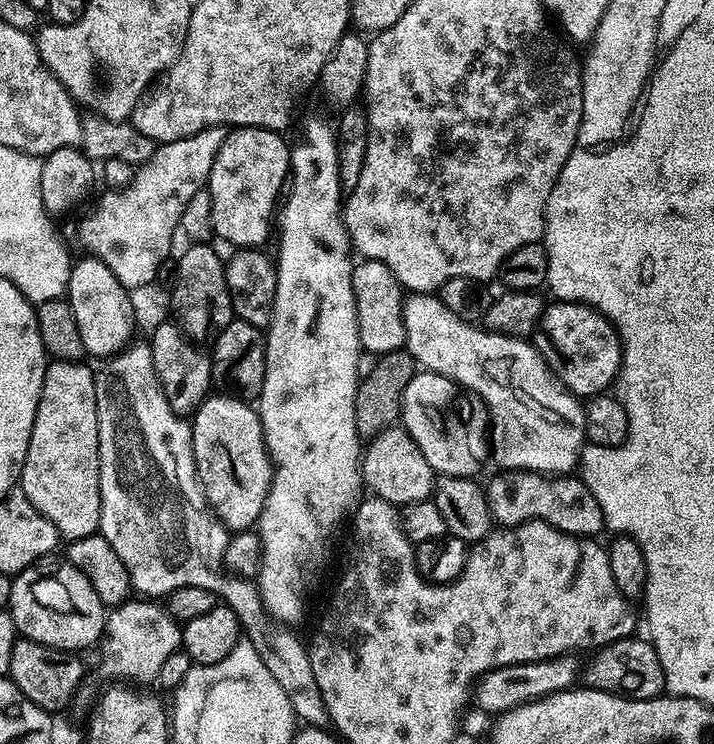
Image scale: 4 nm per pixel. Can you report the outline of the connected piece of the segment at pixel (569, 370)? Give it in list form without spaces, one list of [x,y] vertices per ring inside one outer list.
[[[549,303],[536,323],[534,343],[552,375],[557,376],[577,398],[607,393],[611,389],[608,387],[611,384],[613,387],[619,377],[622,367],[620,335],[600,312],[586,304]]]

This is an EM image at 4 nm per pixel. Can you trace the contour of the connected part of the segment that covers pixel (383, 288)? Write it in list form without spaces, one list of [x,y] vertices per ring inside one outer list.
[[[361,259],[352,265],[352,285],[356,303],[356,325],[360,335],[360,346],[365,352],[372,352],[377,358],[387,352],[399,352],[405,347],[404,302],[405,289],[401,288],[398,278],[377,260]]]

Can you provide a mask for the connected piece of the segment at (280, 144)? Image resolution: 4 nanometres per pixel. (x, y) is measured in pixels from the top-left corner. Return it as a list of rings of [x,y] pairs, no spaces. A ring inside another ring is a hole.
[[[233,127],[218,146],[206,185],[212,199],[212,231],[233,249],[259,249],[273,231],[274,213],[290,176],[290,144],[284,138],[268,128]]]

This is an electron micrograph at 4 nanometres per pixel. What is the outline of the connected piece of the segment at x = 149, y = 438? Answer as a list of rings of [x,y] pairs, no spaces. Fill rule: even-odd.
[[[129,343],[115,356],[107,357],[96,372],[102,498],[99,535],[106,538],[114,554],[122,560],[129,585],[135,591],[137,588],[141,597],[167,598],[182,586],[202,586],[202,590],[210,590],[217,601],[234,610],[247,643],[258,650],[258,658],[262,658],[266,670],[270,670],[278,686],[286,690],[286,698],[290,698],[297,721],[313,728],[324,728],[329,723],[328,711],[322,702],[318,682],[314,682],[305,641],[300,641],[285,621],[276,619],[264,609],[260,589],[251,579],[226,570],[224,555],[230,532],[209,508],[204,491],[200,488],[192,449],[192,425],[172,409],[170,402],[166,402],[166,394],[154,370],[151,347],[147,343],[136,343]]]

